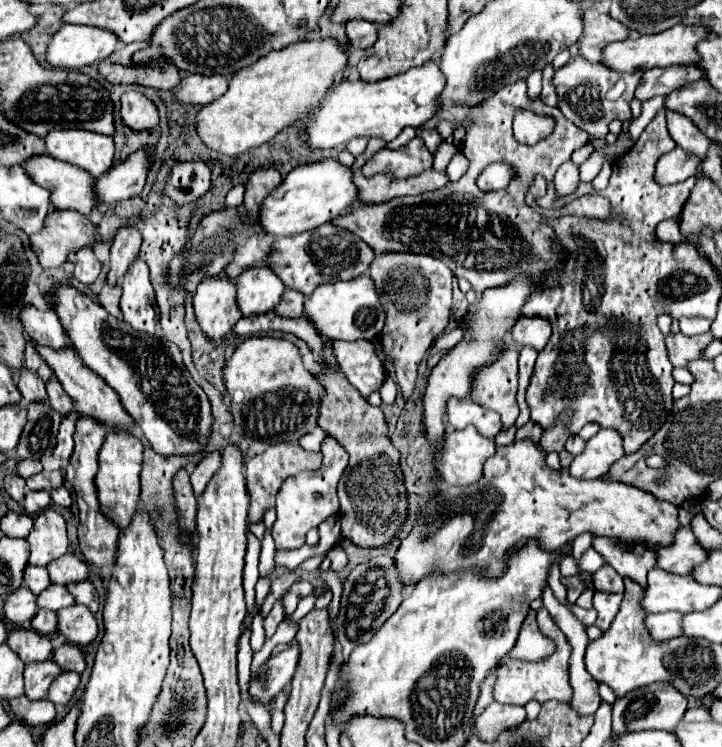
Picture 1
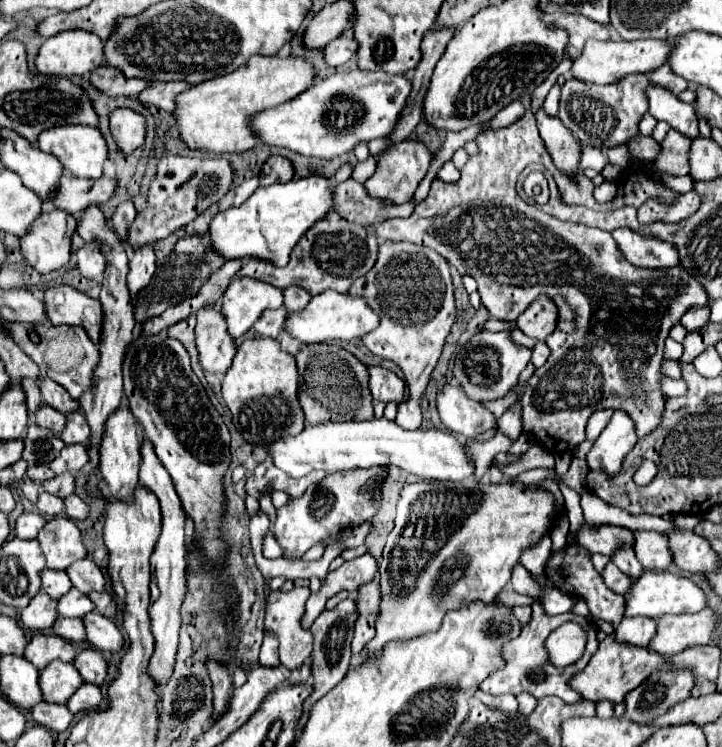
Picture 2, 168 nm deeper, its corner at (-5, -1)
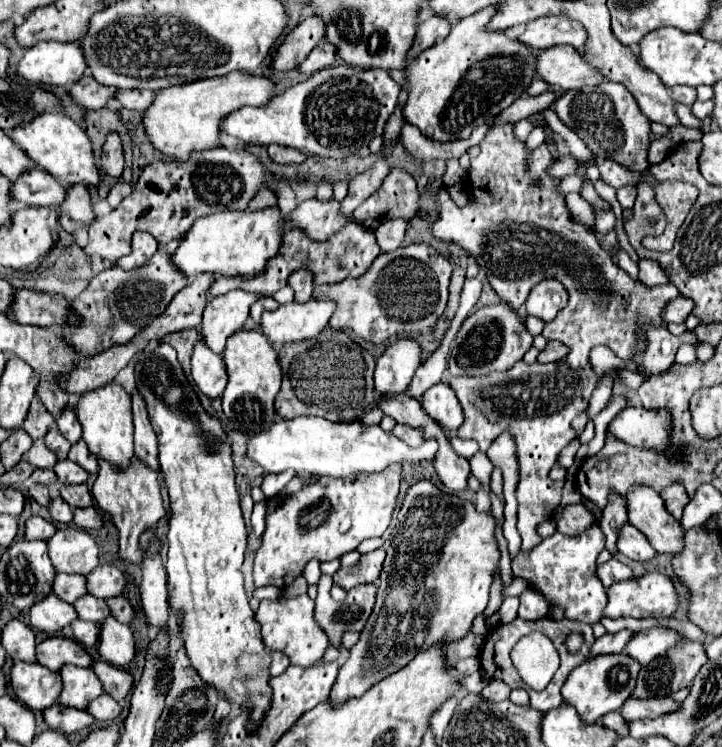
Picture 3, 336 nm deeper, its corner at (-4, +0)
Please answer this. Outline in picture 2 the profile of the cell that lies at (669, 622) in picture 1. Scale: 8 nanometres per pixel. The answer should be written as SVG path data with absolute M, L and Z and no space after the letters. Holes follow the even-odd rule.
M647 617L623 619L617 625L613 635L615 635L615 641L619 641L619 643L645 647L647 641L651 641L651 637L655 635L655 619L647 619Z

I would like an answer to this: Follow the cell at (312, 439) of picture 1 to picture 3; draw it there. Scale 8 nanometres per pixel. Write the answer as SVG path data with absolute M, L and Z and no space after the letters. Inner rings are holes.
M298 416L292 420L278 420L268 430L248 440L248 456L256 460L266 472L296 470L300 474L318 474L332 478L382 472L390 464L420 466L424 462L432 462L436 452L436 440L424 440L422 446L410 448L392 432L382 430L378 424L366 426L360 420L330 422L320 416Z

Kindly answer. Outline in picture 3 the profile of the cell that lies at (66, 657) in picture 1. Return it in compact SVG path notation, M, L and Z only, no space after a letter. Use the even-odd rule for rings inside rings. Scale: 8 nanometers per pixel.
M94 662L92 664L94 674L98 676L98 680L104 686L104 692L110 694L114 700L124 700L128 690L132 688L132 676L128 672L124 672L122 668L116 668L108 662Z

